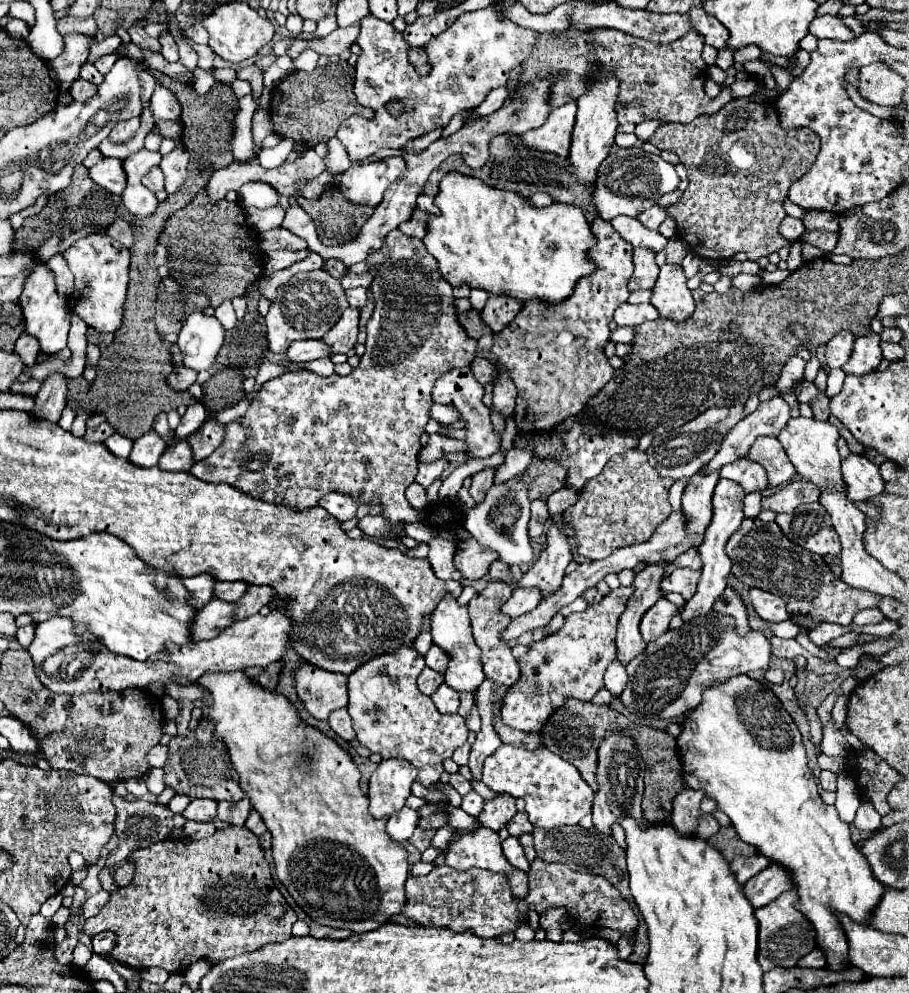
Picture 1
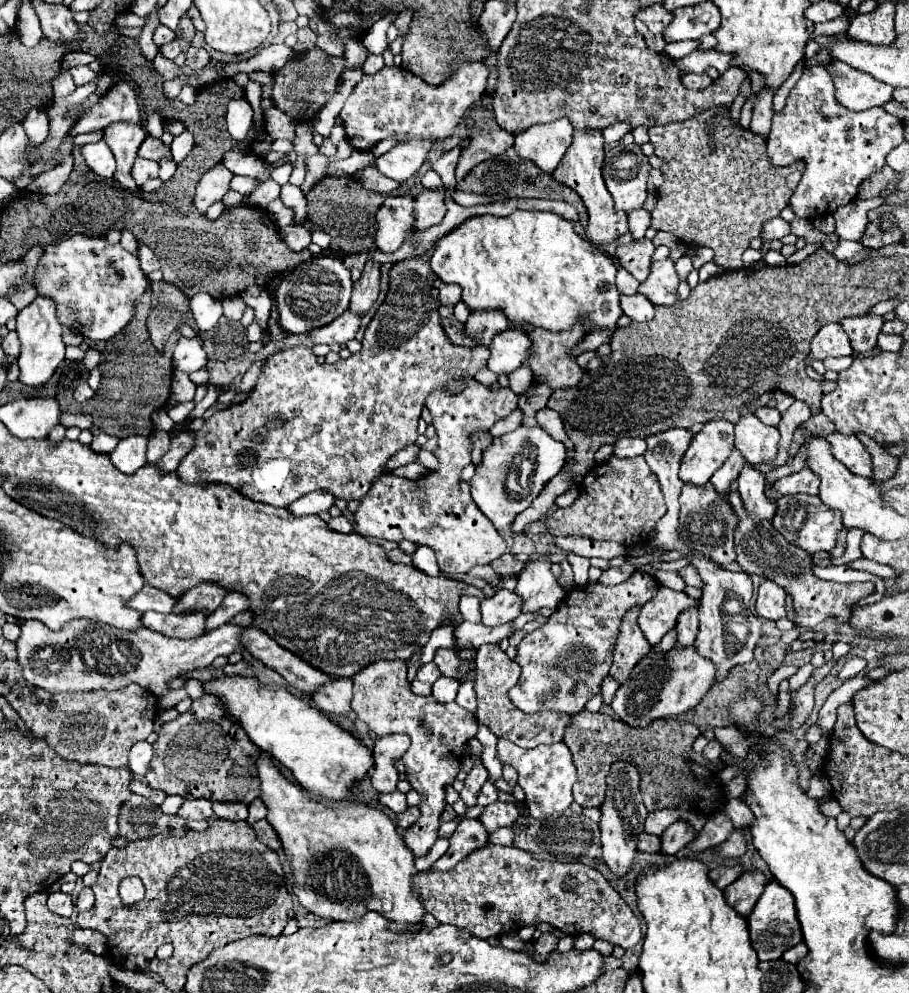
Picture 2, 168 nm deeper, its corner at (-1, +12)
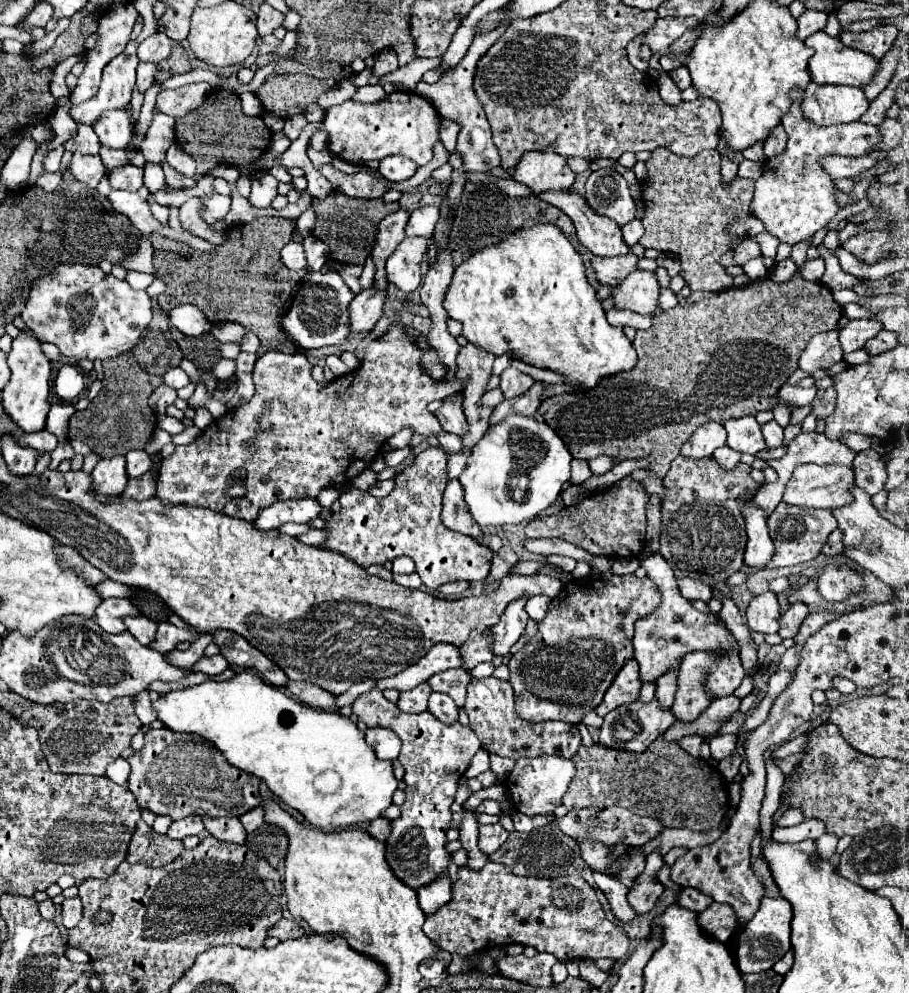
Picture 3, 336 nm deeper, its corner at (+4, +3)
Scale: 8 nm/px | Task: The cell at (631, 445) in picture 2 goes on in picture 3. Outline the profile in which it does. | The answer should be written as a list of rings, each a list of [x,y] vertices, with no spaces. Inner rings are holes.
[[[605,455],[605,457],[597,457],[597,459],[589,459],[589,465],[591,465],[593,475],[601,475],[601,473],[611,471],[617,465],[617,461],[613,457]]]

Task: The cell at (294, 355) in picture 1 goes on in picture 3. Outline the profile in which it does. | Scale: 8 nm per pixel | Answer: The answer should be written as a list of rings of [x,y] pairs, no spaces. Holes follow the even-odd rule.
[[[369,287],[355,295],[355,299],[349,305],[349,333],[363,333],[371,331],[377,319],[381,317],[385,291],[377,291],[375,287]]]

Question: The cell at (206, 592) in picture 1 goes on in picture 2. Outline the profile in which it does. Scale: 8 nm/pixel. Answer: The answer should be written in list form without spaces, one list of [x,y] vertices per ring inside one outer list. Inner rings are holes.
[[[144,584],[144,588],[138,594],[134,594],[134,598],[130,598],[130,608],[140,610],[140,614],[148,612],[148,610],[170,614],[172,608],[176,606],[176,602],[178,602],[178,598],[172,598],[166,592],[154,588],[150,584]]]

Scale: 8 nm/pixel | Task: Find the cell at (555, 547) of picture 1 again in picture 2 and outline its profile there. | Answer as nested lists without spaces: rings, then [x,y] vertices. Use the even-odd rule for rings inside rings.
[[[548,560],[528,562],[518,576],[518,586],[514,590],[522,600],[522,612],[540,612],[540,608],[558,608],[564,598],[564,590],[558,586],[554,574],[550,572]]]

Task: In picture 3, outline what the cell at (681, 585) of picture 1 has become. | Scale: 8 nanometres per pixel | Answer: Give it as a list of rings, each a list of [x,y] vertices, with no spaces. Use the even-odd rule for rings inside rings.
[[[681,577],[677,579],[679,591],[685,599],[701,599],[701,601],[709,601],[713,597],[711,587],[699,579],[691,579],[691,577]]]

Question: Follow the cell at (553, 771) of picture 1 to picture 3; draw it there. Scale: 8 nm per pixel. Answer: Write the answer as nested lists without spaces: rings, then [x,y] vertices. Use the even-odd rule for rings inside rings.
[[[541,755],[535,759],[521,757],[517,759],[513,771],[509,773],[507,789],[511,793],[511,799],[517,811],[531,815],[531,817],[533,815],[553,815],[555,807],[561,805],[561,799],[573,777],[575,777],[575,765],[571,759],[549,757],[549,755]]]

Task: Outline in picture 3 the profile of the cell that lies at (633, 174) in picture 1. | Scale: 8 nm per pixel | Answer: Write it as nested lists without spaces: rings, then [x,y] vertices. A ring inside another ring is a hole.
[[[615,169],[593,171],[585,185],[585,199],[589,199],[589,205],[597,213],[617,221],[619,227],[635,219],[635,201],[629,185]]]

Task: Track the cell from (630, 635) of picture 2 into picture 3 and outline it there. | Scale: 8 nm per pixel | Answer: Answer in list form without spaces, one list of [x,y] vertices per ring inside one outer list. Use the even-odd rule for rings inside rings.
[[[635,659],[625,661],[625,665],[621,667],[621,671],[617,673],[617,677],[613,679],[609,691],[605,693],[601,705],[595,709],[601,717],[605,717],[609,711],[613,711],[615,707],[623,705],[623,703],[631,703],[639,699],[639,691],[641,691],[641,677],[639,677],[639,663]]]

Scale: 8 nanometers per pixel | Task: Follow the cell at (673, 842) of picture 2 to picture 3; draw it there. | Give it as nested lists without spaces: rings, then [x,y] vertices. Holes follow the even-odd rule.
[[[653,851],[647,855],[647,865],[645,865],[645,871],[637,877],[637,881],[633,883],[631,887],[631,895],[629,895],[629,901],[633,903],[633,909],[641,915],[641,913],[647,913],[657,897],[663,893],[663,885],[659,883],[657,879],[657,873],[659,869],[665,865],[663,861],[663,855],[661,851]]]

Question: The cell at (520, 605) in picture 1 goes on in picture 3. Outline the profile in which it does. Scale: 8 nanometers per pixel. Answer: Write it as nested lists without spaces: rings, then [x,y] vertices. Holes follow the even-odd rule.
[[[471,631],[469,639],[461,645],[461,655],[463,655],[463,669],[471,671],[477,663],[481,661],[493,661],[493,635],[489,631]]]

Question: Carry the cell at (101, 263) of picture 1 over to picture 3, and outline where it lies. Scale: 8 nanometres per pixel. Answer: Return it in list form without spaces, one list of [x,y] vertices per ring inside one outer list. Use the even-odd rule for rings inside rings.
[[[61,263],[51,273],[33,281],[27,305],[21,313],[37,339],[55,343],[65,357],[109,359],[133,349],[151,321],[151,299],[145,291],[133,291],[125,279],[107,275],[99,265]]]

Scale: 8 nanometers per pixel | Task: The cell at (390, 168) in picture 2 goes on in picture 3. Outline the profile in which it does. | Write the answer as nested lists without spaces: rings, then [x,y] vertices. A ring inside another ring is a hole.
[[[389,155],[379,161],[379,173],[389,181],[405,181],[417,171],[417,163],[401,155]]]

